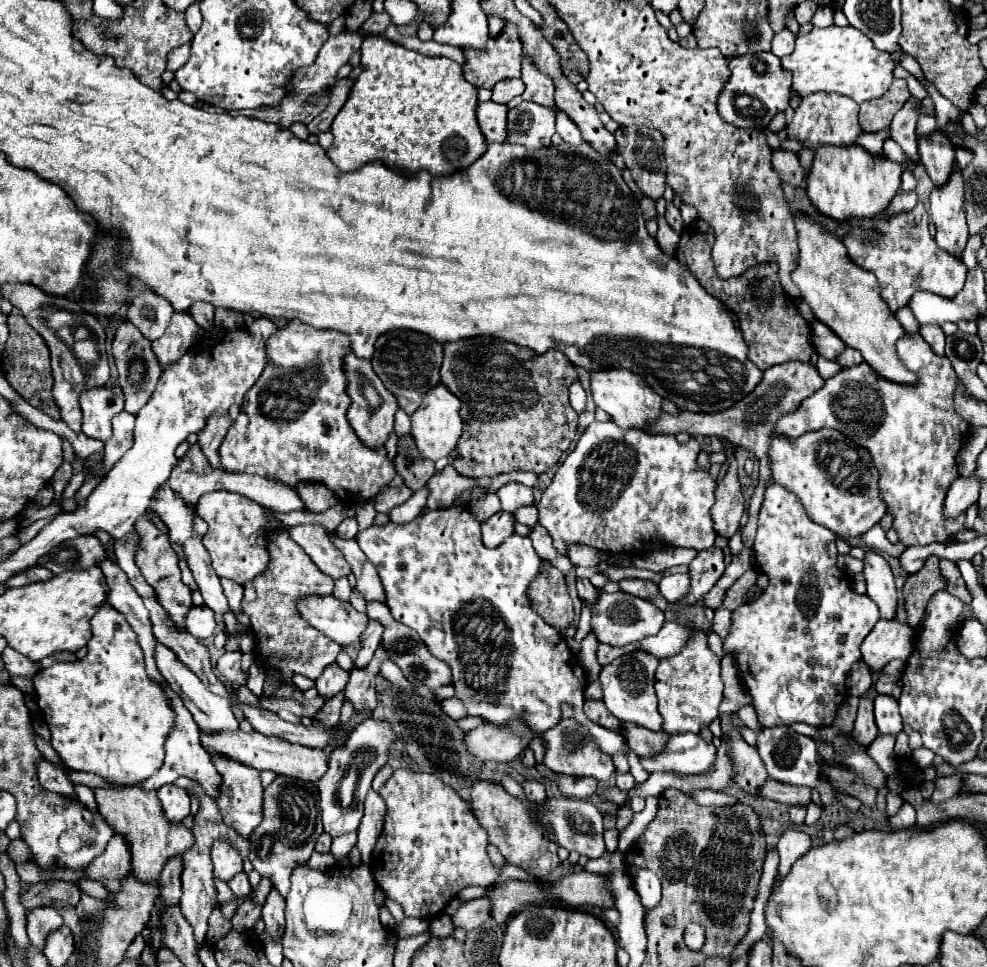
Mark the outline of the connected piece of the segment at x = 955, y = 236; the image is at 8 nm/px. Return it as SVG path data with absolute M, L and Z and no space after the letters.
M956 165L948 181L932 189L930 209L932 221L936 223L936 243L950 255L958 255L968 241L968 225L964 221L964 179Z

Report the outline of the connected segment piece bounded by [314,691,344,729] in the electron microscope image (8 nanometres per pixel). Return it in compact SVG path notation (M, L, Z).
M342 691L342 693L338 693L338 697L334 697L334 699L328 699L328 701L326 701L326 705L316 713L314 723L326 723L326 727L328 727L328 729L330 729L330 727L334 727L334 725L338 725L342 705L344 705L344 691Z

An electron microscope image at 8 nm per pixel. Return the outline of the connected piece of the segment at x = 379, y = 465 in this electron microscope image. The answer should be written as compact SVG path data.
M288 321L286 327L278 329L276 335L272 335L268 339L268 365L262 373L262 377L254 383L254 387L246 393L244 397L244 403L240 407L240 415L238 419L232 423L232 427L228 429L222 445L220 445L220 463L226 471L232 471L232 473L256 473L256 475L262 475L262 477L270 477L270 479L280 479L288 485L296 485L298 481L318 481L318 483L324 483L328 489L332 489L342 503L352 503L352 505L358 505L358 503L368 503L372 501L382 489L386 489L390 485L390 481L396 477L396 469L394 469L394 463L392 459L388 457L386 449L380 447L380 449L368 449L366 445L360 445L360 441L356 441L356 431L352 429L352 425L348 423L346 419L346 411L350 407L350 397L346 395L346 375L344 375L344 369L342 369L342 363L344 363L344 353L348 353L350 349L350 339L342 333L336 333L336 331L322 331L322 329L312 329L310 325L304 325L302 321Z

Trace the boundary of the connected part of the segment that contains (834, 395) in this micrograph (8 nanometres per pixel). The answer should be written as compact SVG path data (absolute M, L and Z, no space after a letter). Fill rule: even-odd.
M904 333L900 343L896 343L898 357L904 361L906 367L916 375L916 385L896 385L894 381L884 381L884 377L878 377L872 367L864 361L856 367L842 369L834 377L826 381L822 389L818 389L796 413L788 413L786 417L780 417L774 435L788 435L798 437L806 431L816 431L822 427L836 429L844 433L848 439L856 441L858 445L864 445L872 461L878 469L878 489L880 497L886 503L888 515L892 515L892 527L898 533L900 543L904 545L930 545L930 543L952 543L954 535L958 531L964 531L966 513L960 513L960 517L944 517L944 493L948 493L948 485L956 477L960 477L956 467L956 453L964 445L964 439L968 437L968 425L956 417L954 409L954 397L956 397L956 385L958 375L952 369L952 363L946 357L940 357L932 351L932 347L924 341L920 333Z

